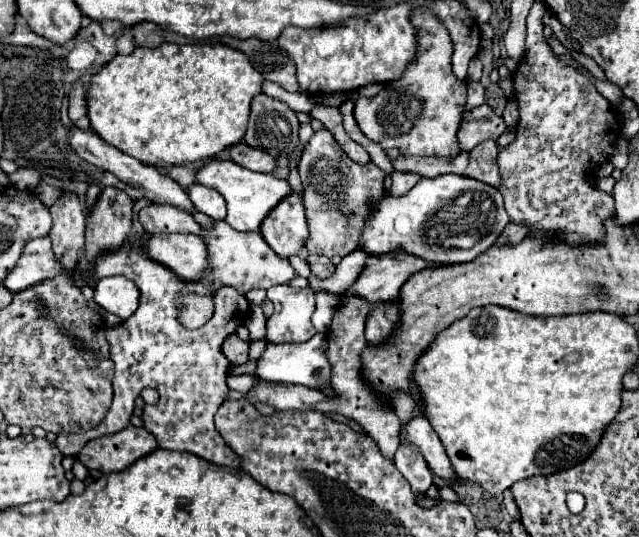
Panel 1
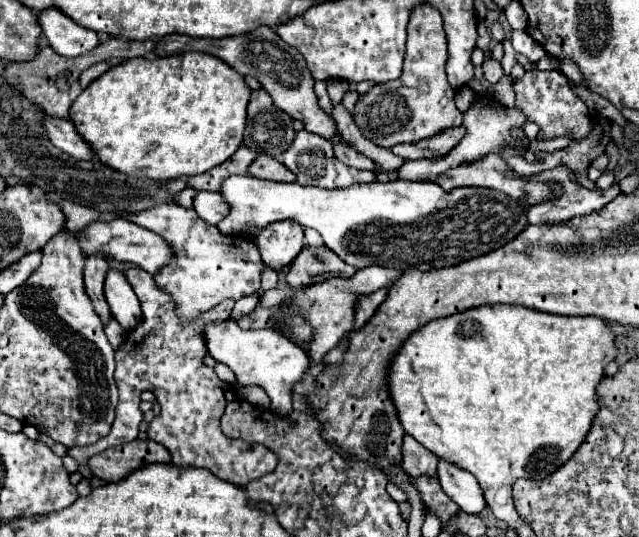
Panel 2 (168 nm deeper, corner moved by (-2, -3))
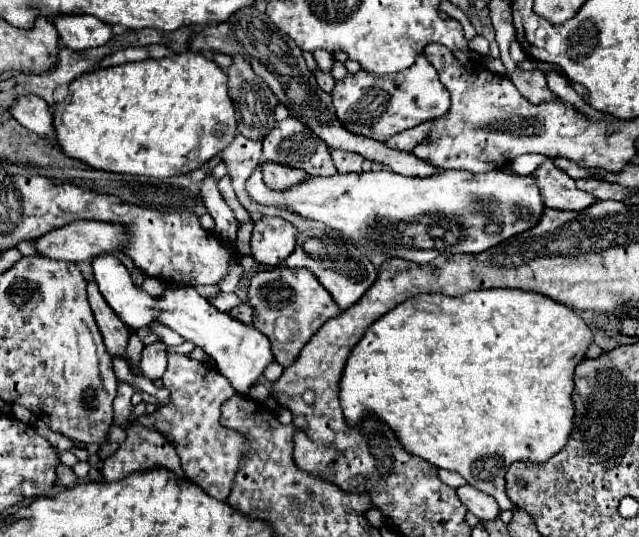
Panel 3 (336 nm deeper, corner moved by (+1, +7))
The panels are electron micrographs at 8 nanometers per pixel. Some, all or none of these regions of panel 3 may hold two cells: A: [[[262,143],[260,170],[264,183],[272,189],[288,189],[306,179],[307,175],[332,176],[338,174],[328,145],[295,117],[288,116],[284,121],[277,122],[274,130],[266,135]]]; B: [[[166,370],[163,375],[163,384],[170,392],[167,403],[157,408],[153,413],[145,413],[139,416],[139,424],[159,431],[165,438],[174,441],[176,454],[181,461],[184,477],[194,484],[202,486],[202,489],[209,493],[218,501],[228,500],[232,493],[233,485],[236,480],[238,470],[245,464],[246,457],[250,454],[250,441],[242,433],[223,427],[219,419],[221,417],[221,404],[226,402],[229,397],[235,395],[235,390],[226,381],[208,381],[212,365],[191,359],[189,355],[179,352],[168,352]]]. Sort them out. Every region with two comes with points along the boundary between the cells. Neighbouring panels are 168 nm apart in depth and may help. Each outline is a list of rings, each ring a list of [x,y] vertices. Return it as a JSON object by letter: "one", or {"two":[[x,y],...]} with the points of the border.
{"A":{"two":[[262,161],[269,160],[280,164],[288,164],[301,169],[307,174]]},"B":"one"}

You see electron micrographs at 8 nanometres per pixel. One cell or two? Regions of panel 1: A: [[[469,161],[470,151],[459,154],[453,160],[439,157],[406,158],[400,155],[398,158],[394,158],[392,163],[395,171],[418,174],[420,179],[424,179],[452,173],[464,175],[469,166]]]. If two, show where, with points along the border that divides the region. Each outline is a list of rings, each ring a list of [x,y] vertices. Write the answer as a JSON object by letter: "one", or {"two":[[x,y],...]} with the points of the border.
{"A":"one"}

